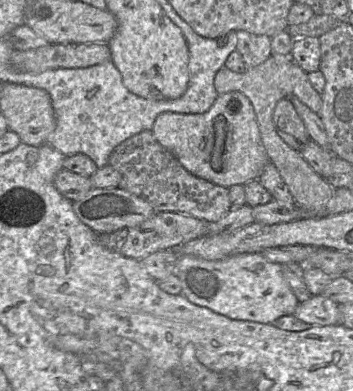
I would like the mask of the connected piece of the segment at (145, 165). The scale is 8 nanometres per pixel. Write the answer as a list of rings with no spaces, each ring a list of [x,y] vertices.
[[[152,130],[142,131],[119,144],[111,153],[108,165],[122,176],[119,188],[143,198],[154,208],[155,212],[178,212],[207,222],[216,222],[232,210],[228,188],[188,172],[170,151],[160,145]]]

